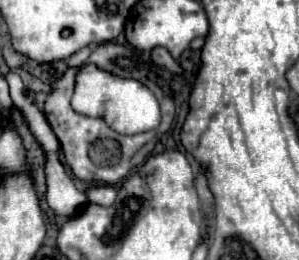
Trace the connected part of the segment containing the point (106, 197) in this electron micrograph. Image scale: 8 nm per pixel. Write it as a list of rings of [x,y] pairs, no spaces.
[[[97,184],[91,186],[91,190],[87,192],[87,198],[91,204],[99,204],[99,206],[113,206],[115,198],[117,198],[117,190],[113,186],[105,186],[105,184]]]

